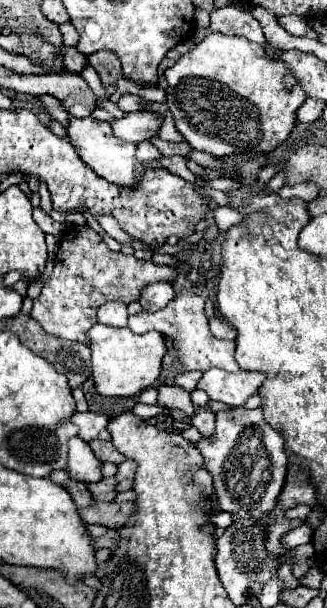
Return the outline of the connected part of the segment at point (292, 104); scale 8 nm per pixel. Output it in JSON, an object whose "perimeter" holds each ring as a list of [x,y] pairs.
{"perimeter":[[[210,32],[200,44],[196,44],[194,50],[190,50],[188,54],[184,54],[172,68],[168,68],[164,72],[164,78],[168,82],[168,92],[166,92],[166,100],[164,104],[168,106],[168,110],[172,112],[172,118],[174,118],[174,124],[178,128],[178,132],[186,138],[186,142],[194,148],[194,150],[200,150],[200,152],[208,152],[216,158],[226,158],[226,156],[240,156],[240,154],[248,154],[248,156],[254,156],[254,154],[268,154],[272,152],[274,148],[278,148],[292,132],[294,124],[296,124],[296,110],[304,104],[306,96],[304,96],[304,90],[300,88],[300,84],[296,84],[296,78],[294,76],[288,76],[288,70],[284,68],[284,64],[280,64],[278,60],[268,60],[266,58],[266,50],[264,46],[256,44],[256,42],[250,42],[246,38],[240,38],[240,36],[224,36],[224,34],[218,34],[218,32]]]}

